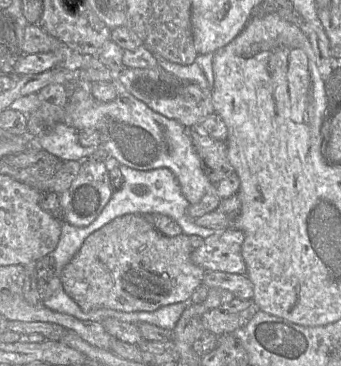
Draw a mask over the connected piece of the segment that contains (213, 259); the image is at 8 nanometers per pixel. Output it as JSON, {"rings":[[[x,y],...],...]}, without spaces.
{"rings":[[[237,228],[215,231],[201,246],[193,249],[192,262],[205,271],[223,271],[246,275],[246,264],[241,248],[244,233]]]}

